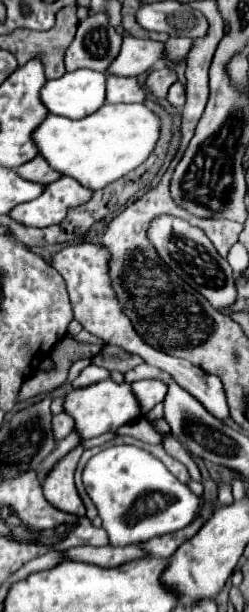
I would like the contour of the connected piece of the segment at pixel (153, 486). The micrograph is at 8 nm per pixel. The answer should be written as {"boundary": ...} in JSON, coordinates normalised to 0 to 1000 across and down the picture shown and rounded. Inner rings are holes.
{"boundary":[[[446,729],[373,745],[333,768],[333,791],[398,833],[414,863],[438,876],[438,892],[518,892],[590,886],[614,876],[711,869],[743,863],[791,840],[807,817],[727,791],[622,745],[542,729]],[[639,804],[671,810],[671,827],[614,840],[542,840],[542,824],[558,814]]]}

